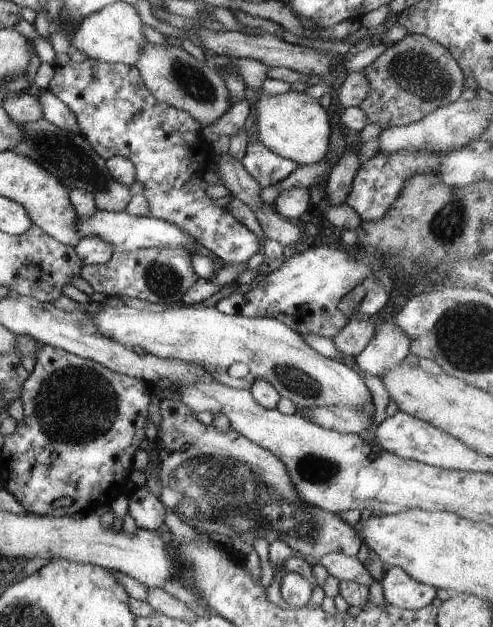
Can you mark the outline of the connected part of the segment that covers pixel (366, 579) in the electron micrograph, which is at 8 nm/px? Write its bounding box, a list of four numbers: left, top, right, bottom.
[319,552,375,588]

